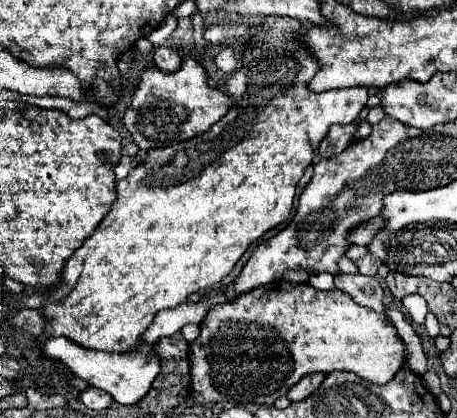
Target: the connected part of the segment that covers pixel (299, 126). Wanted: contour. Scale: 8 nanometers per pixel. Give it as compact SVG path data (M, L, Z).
M266 16L258 22L260 32L250 36L250 48L242 50L242 68L232 72L230 78L226 80L226 92L228 96L232 96L234 106L226 112L226 116L222 120L218 120L210 132L204 132L200 136L194 136L190 140L184 140L180 144L172 144L168 148L156 148L152 152L148 152L148 162L140 164L138 168L134 168L124 180L120 180L116 184L118 190L118 200L114 202L112 210L102 218L102 222L98 224L96 232L74 252L72 260L64 266L62 272L62 280L58 284L58 288L54 288L50 292L50 300L42 306L44 308L44 316L48 316L48 332L44 332L42 340L50 338L50 336L66 336L72 342L84 346L84 348L94 348L94 350L114 350L114 352L128 352L132 348L138 346L140 336L146 332L146 328L152 324L154 316L160 310L170 310L176 308L178 304L186 302L186 296L200 292L204 288L212 288L216 284L220 284L236 266L236 262L242 258L242 254L248 250L248 246L258 240L260 236L264 236L268 230L272 230L274 226L282 224L288 220L292 206L294 206L294 194L296 194L296 184L302 178L304 170L312 164L314 160L314 150L320 146L320 142L328 136L330 126L334 124L352 124L354 120L358 120L360 112L366 108L368 102L368 90L366 88L352 88L352 90L328 90L328 92L312 92L308 88L308 82L312 80L314 74L318 74L320 70L320 62L312 56L310 48L304 44L304 34L310 28L306 22L294 20L294 18L278 18L278 16Z

